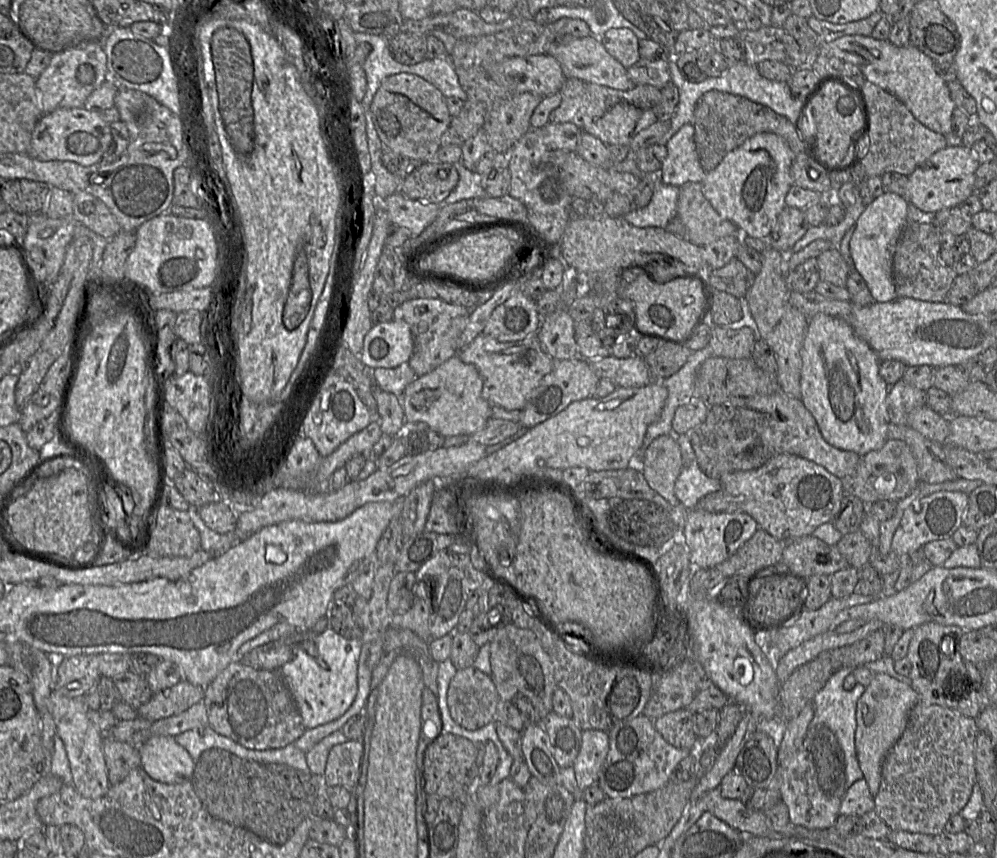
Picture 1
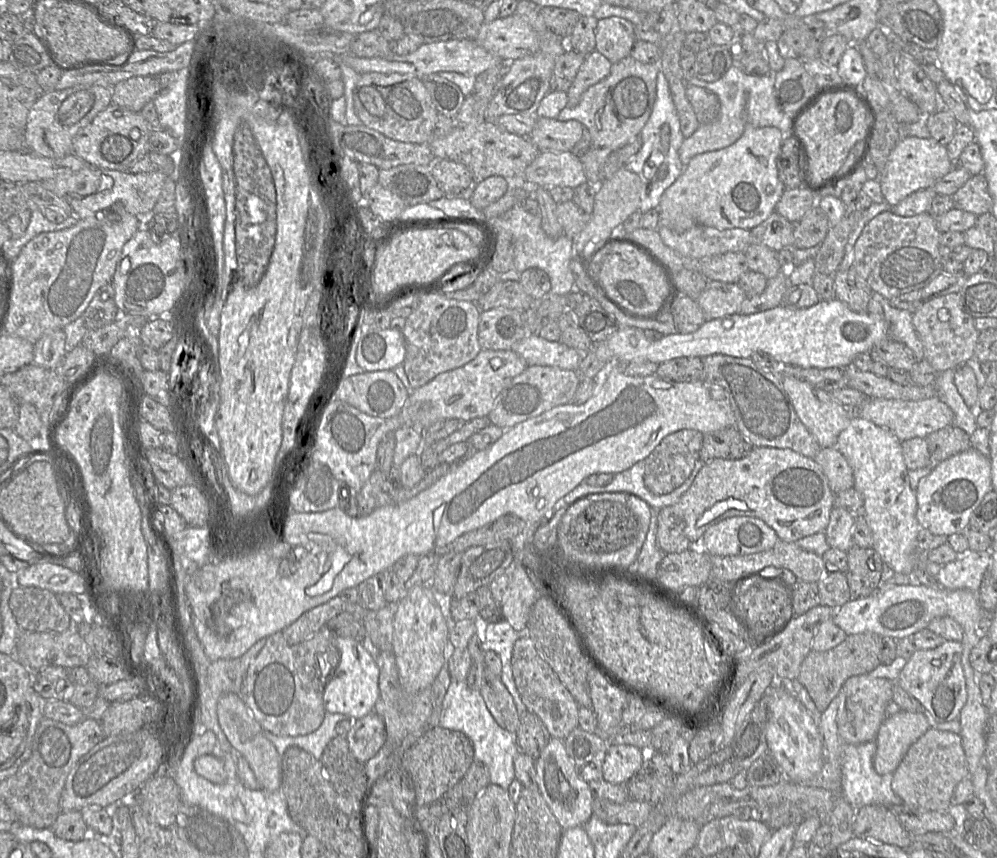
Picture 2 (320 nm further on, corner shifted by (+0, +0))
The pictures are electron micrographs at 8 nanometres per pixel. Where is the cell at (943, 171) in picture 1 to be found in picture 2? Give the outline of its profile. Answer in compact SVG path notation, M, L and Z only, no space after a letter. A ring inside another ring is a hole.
M901 137L891 150L878 178L884 201L895 206L915 191L932 188L953 167L954 163L949 159L946 147L933 138Z

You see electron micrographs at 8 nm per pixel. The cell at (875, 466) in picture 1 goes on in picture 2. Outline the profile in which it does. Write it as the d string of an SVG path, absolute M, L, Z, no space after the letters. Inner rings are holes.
M835 447L821 448L814 457L814 461L821 466L833 493L853 488L852 468Z

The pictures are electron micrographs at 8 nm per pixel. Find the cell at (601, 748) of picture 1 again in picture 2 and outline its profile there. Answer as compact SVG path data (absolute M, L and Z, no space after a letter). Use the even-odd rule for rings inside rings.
M608 744L602 765L603 779L612 784L626 784L641 768L647 751L633 745Z

